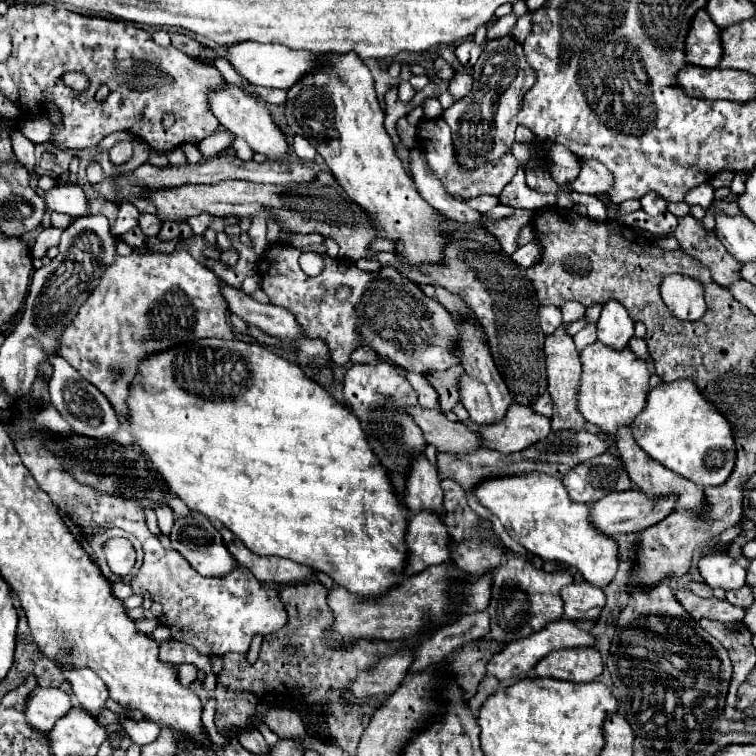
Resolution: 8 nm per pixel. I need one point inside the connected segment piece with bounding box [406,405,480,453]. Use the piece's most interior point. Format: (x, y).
(446, 436)

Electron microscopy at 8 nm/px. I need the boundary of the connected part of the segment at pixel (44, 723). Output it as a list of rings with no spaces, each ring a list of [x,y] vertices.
[[[36,687],[26,699],[26,721],[32,723],[34,731],[48,733],[54,723],[72,709],[70,695],[62,689],[44,689]]]

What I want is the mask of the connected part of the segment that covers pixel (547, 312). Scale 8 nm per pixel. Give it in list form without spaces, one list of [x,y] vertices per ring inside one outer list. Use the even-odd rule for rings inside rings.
[[[552,305],[540,307],[538,309],[538,319],[540,319],[540,327],[546,335],[554,333],[554,329],[562,325],[562,313],[560,313],[558,307],[552,307]]]

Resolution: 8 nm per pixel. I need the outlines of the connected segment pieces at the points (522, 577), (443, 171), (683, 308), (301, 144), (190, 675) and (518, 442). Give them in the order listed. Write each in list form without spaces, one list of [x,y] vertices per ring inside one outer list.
[[[508,557],[492,575],[492,597],[488,605],[488,613],[492,617],[490,637],[496,641],[516,641],[524,639],[536,631],[540,631],[546,623],[564,617],[564,603],[560,597],[560,587],[568,585],[568,577],[564,579],[562,571],[546,573],[536,569],[524,557]]]
[[[442,117],[430,119],[430,121],[422,119],[418,123],[418,143],[422,143],[426,147],[428,165],[440,177],[440,181],[444,183],[444,187],[450,195],[460,197],[460,199],[472,199],[472,197],[478,197],[478,195],[484,195],[484,193],[486,195],[500,195],[500,191],[516,175],[518,161],[516,161],[512,151],[502,155],[502,159],[496,161],[496,165],[486,165],[486,171],[462,171],[462,167],[458,167],[458,161],[454,159],[454,145],[450,143],[450,139],[452,139],[450,127]]]
[[[680,273],[668,275],[660,285],[660,293],[662,293],[666,307],[678,319],[696,321],[706,311],[704,283],[694,277],[680,275]]]
[[[296,135],[296,137],[294,137],[292,147],[294,147],[296,155],[298,155],[302,161],[308,161],[308,163],[312,163],[312,161],[314,161],[314,157],[316,157],[314,147],[312,147],[312,145],[310,145],[306,139],[302,139],[300,135]]]
[[[182,664],[177,667],[179,681],[188,686],[196,680],[198,670],[194,665]]]
[[[510,405],[504,419],[478,429],[478,435],[486,439],[486,449],[500,453],[516,453],[550,433],[550,419],[534,413],[524,405]]]

